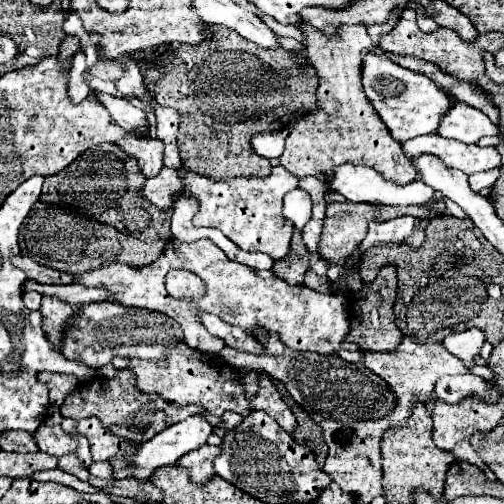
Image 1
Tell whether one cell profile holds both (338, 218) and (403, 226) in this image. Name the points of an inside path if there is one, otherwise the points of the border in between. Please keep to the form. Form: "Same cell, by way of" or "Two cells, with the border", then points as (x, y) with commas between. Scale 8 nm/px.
Two cells, with the border (357, 251), (357, 246), (367, 236), (368, 229), (372, 223), (388, 222), (395, 218)

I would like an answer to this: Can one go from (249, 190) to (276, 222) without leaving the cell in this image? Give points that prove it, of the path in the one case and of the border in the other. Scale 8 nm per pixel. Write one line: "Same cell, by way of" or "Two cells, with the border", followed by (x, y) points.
Same cell, by way of (259, 210)

